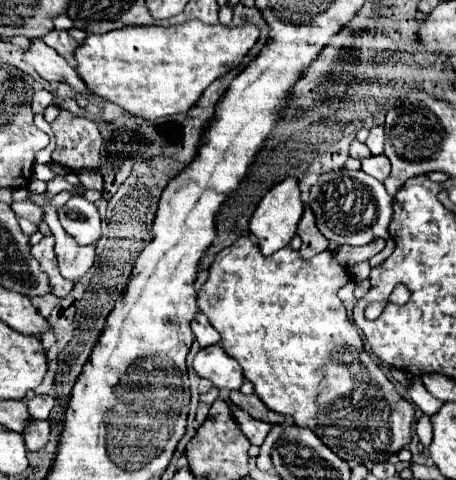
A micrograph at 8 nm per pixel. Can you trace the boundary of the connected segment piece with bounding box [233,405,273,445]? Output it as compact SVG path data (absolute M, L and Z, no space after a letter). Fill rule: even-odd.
M233 405L233 415L235 415L241 431L243 431L245 437L249 439L249 443L251 443L251 445L263 445L263 441L265 441L265 437L267 437L267 433L271 431L273 425L251 419L245 411L241 411L241 409L235 407L235 405Z

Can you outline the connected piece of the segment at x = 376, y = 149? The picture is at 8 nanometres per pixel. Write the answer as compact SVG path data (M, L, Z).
M373 127L373 129L369 131L369 137L367 137L365 145L369 147L371 155L383 155L383 141L385 141L383 127Z

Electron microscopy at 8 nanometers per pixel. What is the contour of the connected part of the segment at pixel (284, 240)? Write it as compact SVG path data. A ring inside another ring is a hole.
M289 177L281 183L277 183L257 205L251 221L249 221L249 231L257 237L257 245L261 249L261 255L269 257L275 251L283 249L289 245L289 241L293 239L295 231L297 231L297 223L303 215L303 201L301 201L301 191L297 187L297 179Z

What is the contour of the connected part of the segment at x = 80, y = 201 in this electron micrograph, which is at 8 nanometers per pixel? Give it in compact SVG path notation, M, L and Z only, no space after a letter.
M71 197L57 209L63 229L81 245L95 245L101 237L99 211L85 197Z

